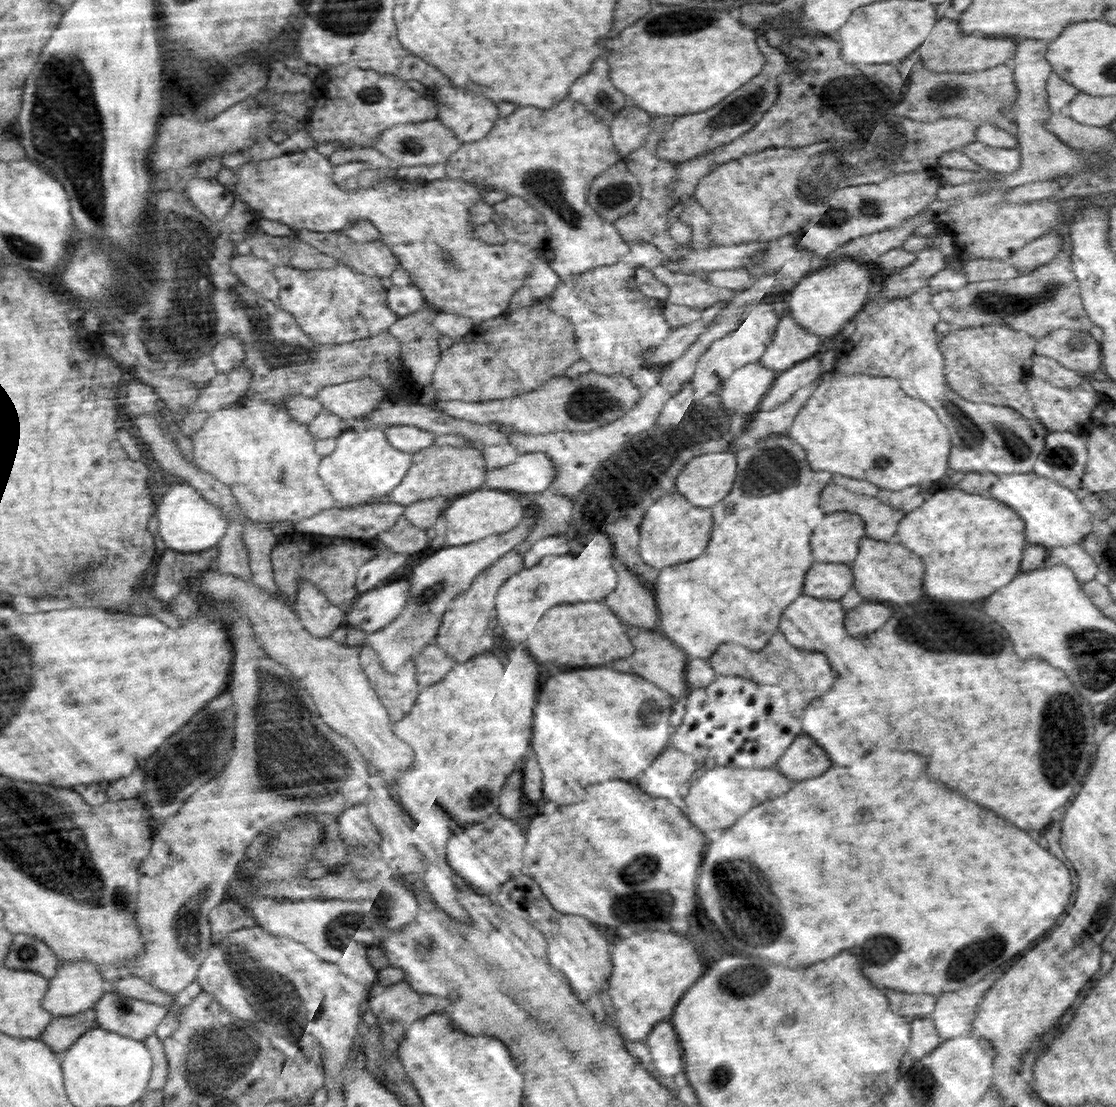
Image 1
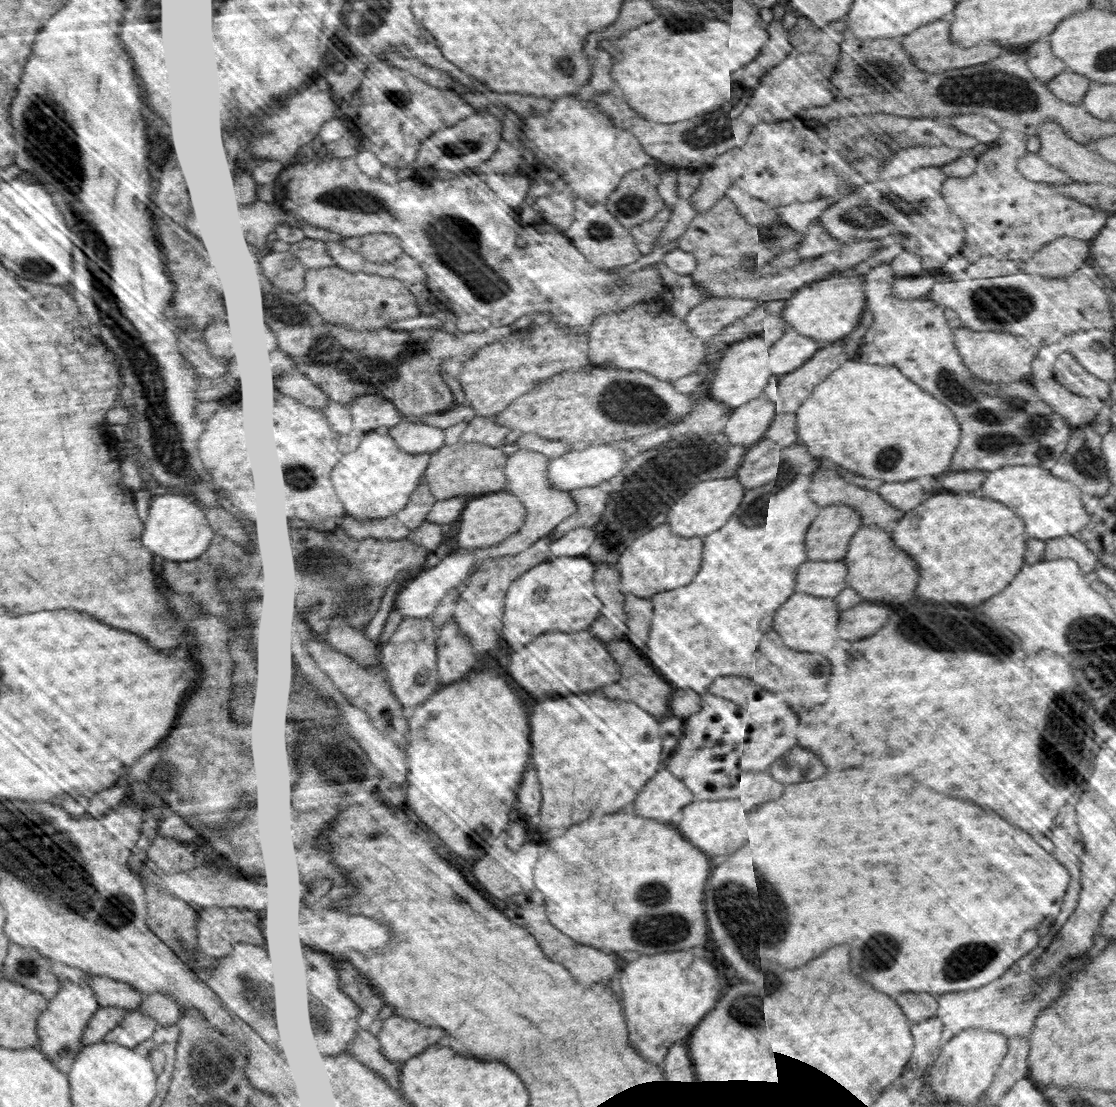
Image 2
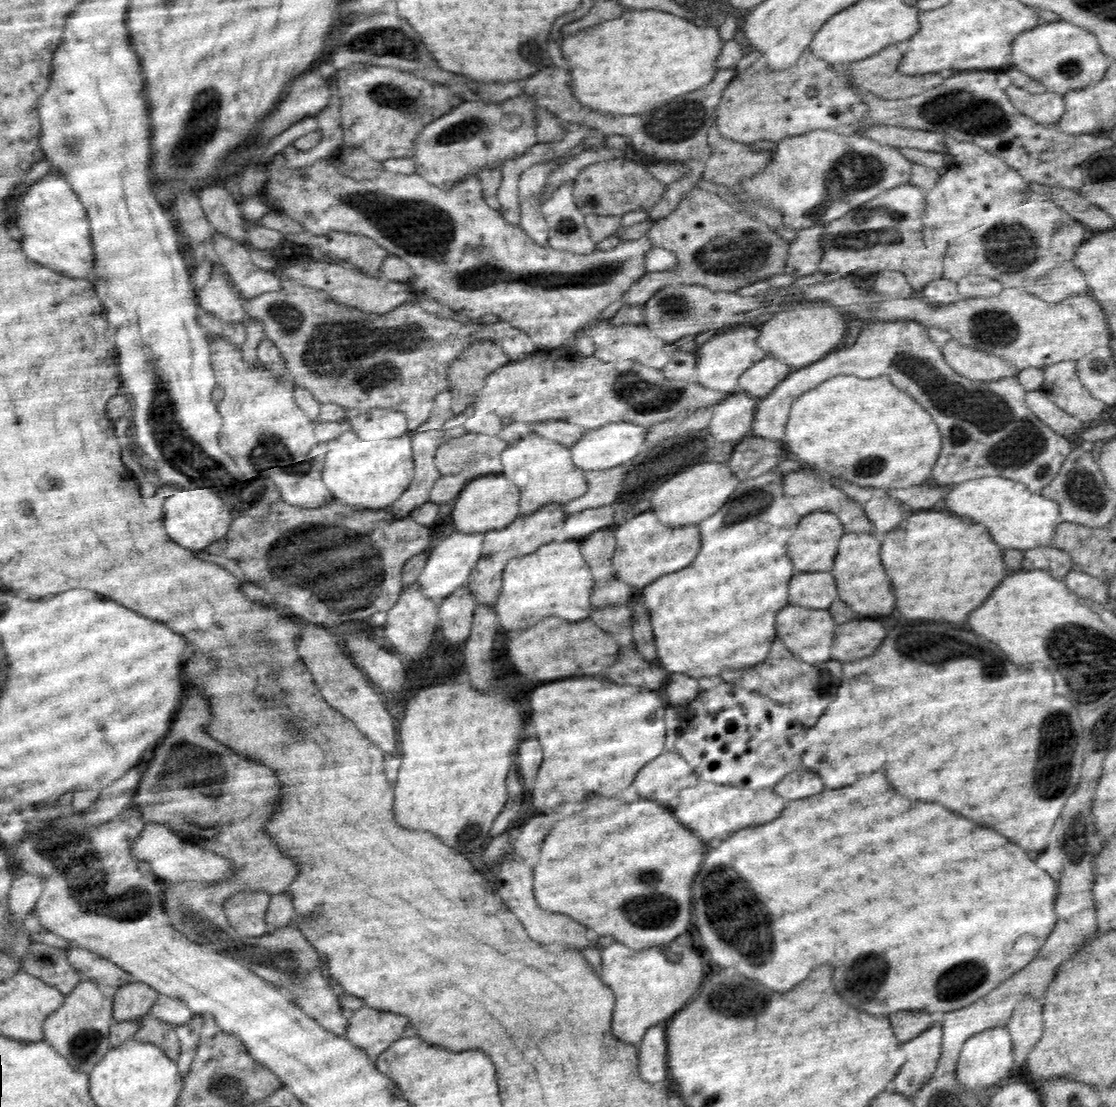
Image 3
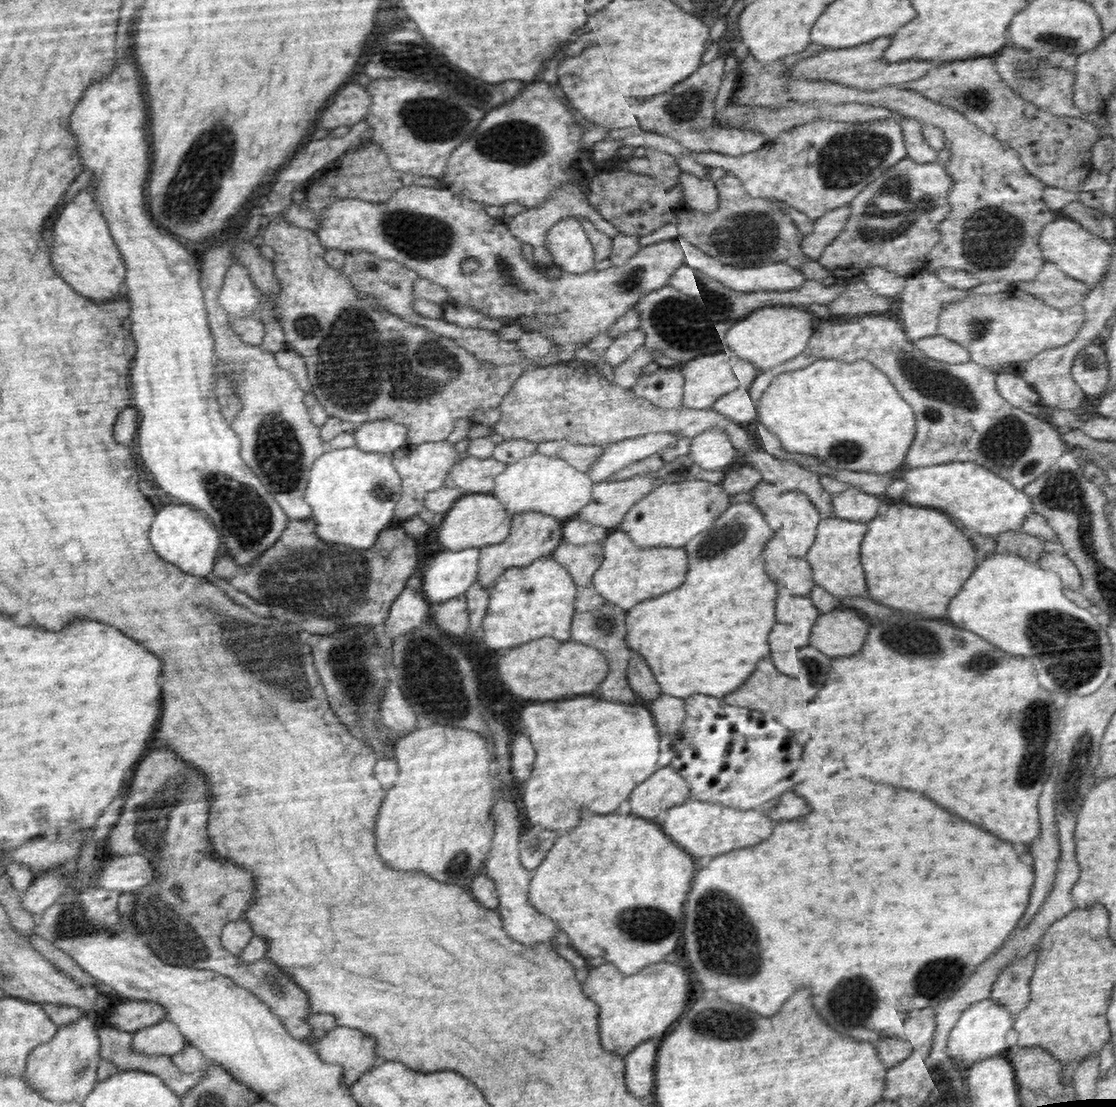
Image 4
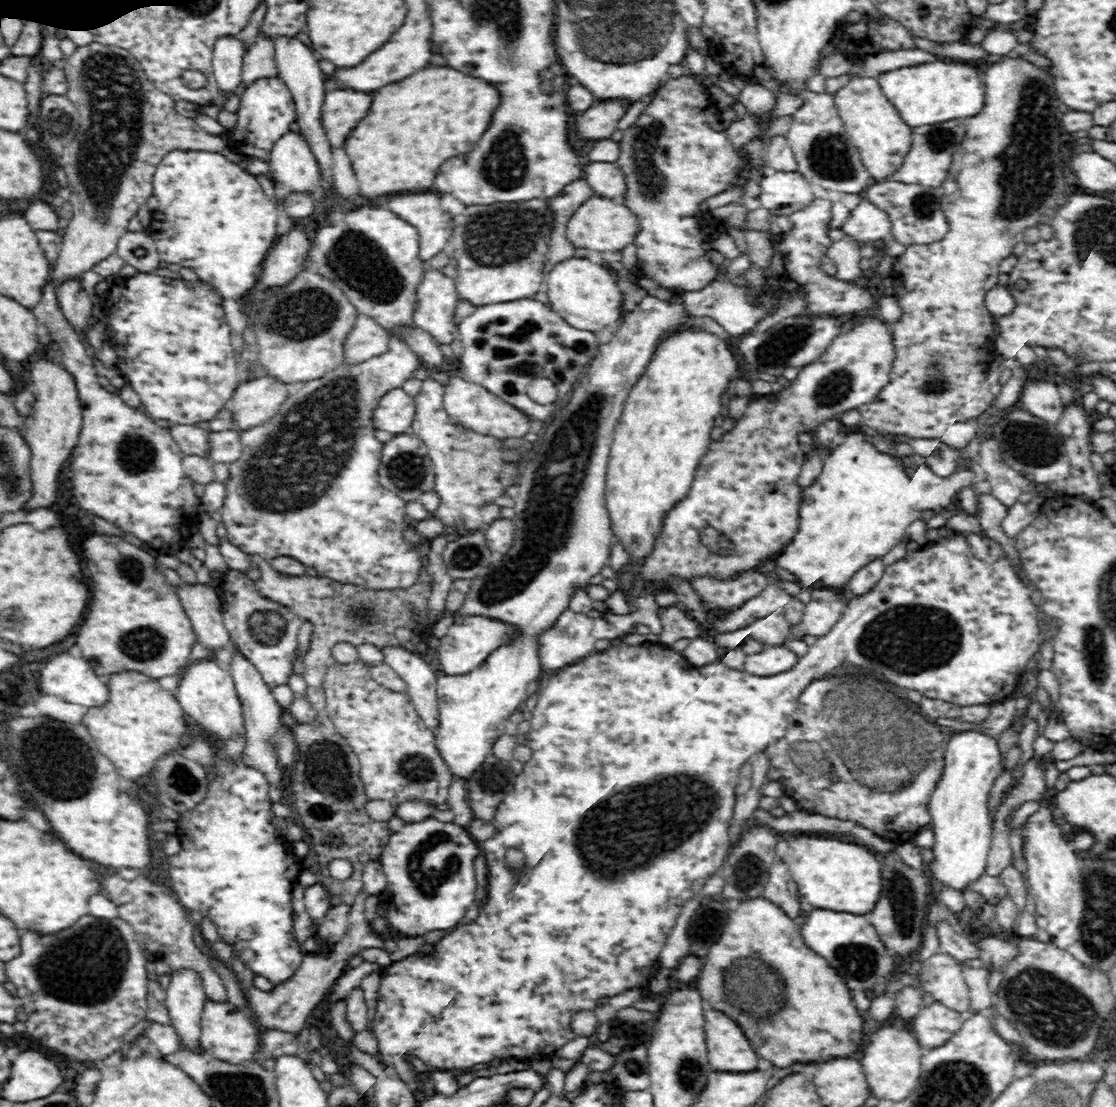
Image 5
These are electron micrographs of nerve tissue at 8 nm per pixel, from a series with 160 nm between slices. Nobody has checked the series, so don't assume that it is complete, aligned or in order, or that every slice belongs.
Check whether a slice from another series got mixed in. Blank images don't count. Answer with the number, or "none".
5

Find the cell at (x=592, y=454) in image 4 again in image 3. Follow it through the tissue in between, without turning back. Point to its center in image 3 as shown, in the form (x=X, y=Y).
(x=568, y=435)

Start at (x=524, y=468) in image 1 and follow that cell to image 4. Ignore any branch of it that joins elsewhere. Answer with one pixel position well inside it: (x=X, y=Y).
(x=619, y=455)

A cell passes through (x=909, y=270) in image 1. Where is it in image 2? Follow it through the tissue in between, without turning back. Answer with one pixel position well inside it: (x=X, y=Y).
(x=913, y=205)

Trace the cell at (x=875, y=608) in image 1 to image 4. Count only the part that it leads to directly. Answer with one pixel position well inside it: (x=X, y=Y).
(x=839, y=633)

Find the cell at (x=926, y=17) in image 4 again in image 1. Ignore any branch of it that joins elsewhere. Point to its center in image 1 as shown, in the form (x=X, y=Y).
(x=1023, y=1)

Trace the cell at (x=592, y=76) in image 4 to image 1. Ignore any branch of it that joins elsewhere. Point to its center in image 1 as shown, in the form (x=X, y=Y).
(x=674, y=62)

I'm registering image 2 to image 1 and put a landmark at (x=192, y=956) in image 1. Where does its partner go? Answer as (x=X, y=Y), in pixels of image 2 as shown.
(x=189, y=958)

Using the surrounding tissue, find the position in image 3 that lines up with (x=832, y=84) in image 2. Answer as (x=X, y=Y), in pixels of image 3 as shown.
(x=807, y=103)

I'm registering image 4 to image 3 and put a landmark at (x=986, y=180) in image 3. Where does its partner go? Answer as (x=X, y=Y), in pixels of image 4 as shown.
(x=993, y=162)

